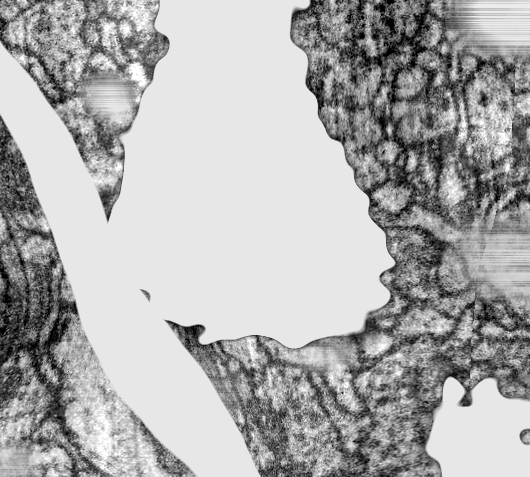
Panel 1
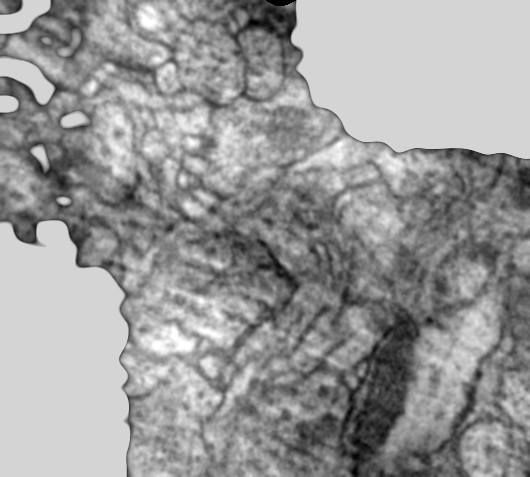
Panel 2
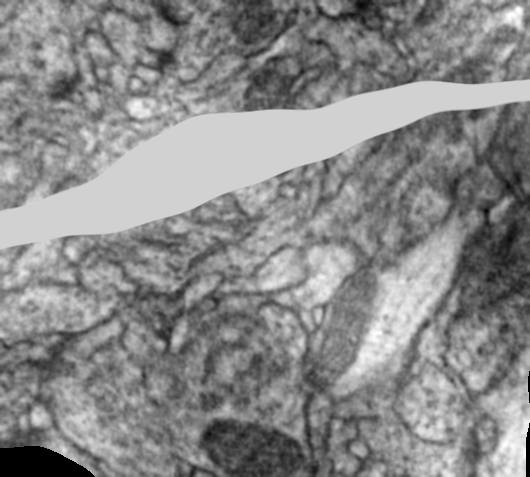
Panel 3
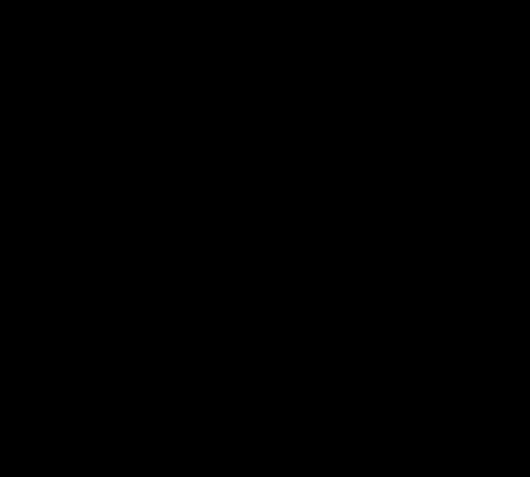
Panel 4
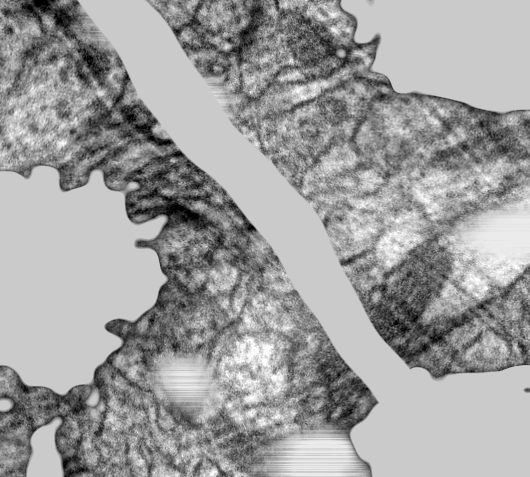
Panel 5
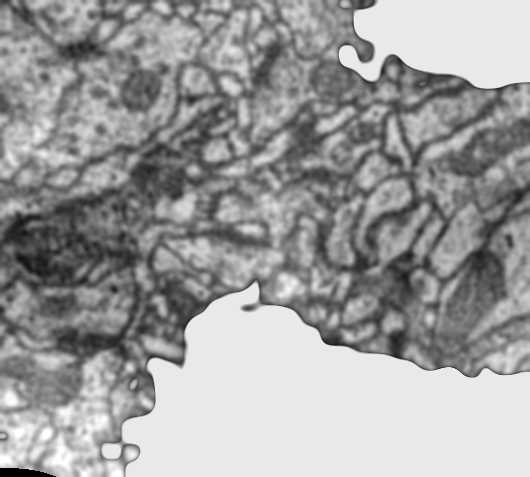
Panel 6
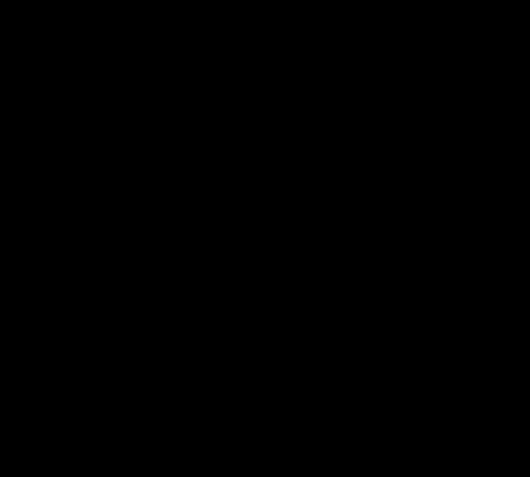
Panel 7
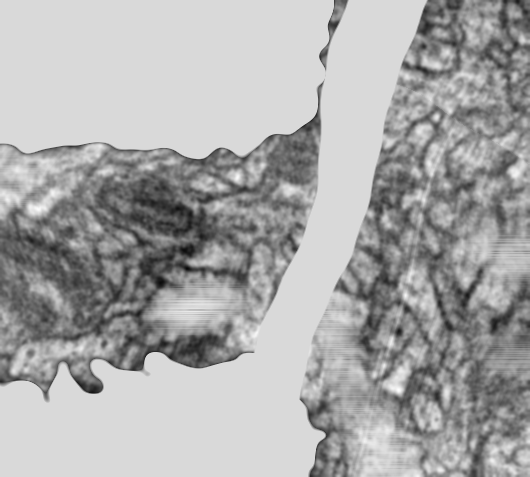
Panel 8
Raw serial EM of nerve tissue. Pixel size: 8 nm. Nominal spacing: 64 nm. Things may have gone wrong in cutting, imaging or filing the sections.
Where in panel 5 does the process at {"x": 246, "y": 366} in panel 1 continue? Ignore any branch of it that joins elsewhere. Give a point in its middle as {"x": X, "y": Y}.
{"x": 406, "y": 228}

